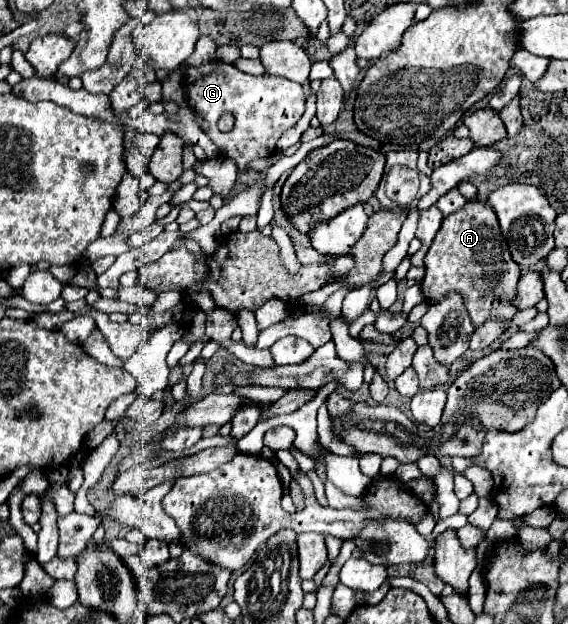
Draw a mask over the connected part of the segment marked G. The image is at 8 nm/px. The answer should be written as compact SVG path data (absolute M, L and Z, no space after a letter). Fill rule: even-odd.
M224 61L188 65L186 91L188 107L202 117L200 129L216 143L222 155L236 161L240 171L246 171L246 165L252 159L266 159L274 155L280 135L294 127L304 113L304 93L300 83L272 75L248 75L242 73L236 65L228 65ZM224 113L232 113L234 117L234 129L228 133L218 129L218 119Z

